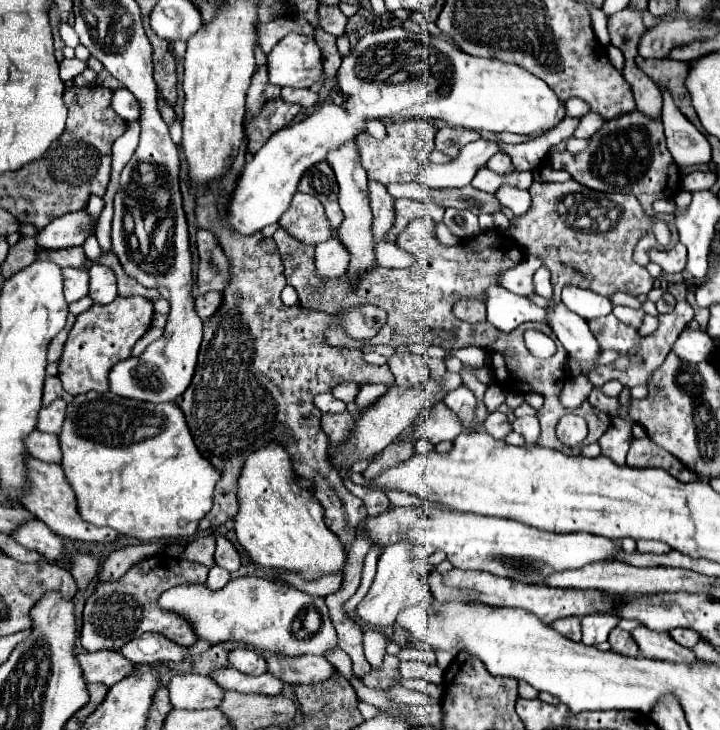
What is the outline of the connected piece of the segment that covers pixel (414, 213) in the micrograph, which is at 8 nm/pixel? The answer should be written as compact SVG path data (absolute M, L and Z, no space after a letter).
M396 199L394 209L396 209L394 231L390 231L390 235L386 235L386 239L384 239L384 241L390 241L390 243L396 243L398 235L406 229L406 225L412 219L430 217L434 223L440 223L442 215L444 215L444 207L428 205L428 203L420 203L420 201L412 201L412 199Z

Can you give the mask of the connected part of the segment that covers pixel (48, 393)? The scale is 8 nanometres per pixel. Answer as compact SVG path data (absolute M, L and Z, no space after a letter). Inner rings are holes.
M46 377L46 383L44 383L44 399L42 403L44 405L50 405L54 399L64 399L66 403L72 399L64 389L62 389L62 383L58 377Z

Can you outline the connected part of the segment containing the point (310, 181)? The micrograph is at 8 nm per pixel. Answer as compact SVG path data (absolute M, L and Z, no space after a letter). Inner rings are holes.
M326 161L310 167L310 171L302 175L302 183L298 183L298 189L302 193L310 193L320 199L332 227L338 227L338 223L342 223L344 215L338 205L338 183L334 171L328 167Z

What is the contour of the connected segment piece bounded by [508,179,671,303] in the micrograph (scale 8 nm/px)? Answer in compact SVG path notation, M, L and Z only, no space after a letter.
M574 179L564 183L532 183L532 205L522 217L510 221L508 235L526 255L540 255L552 273L553 302L560 302L564 285L590 289L598 295L610 297L616 291L628 295L648 293L654 279L646 267L636 265L632 251L636 243L648 233L657 231L662 245L670 242L670 230L664 221L654 221L638 205L634 195L592 191Z

